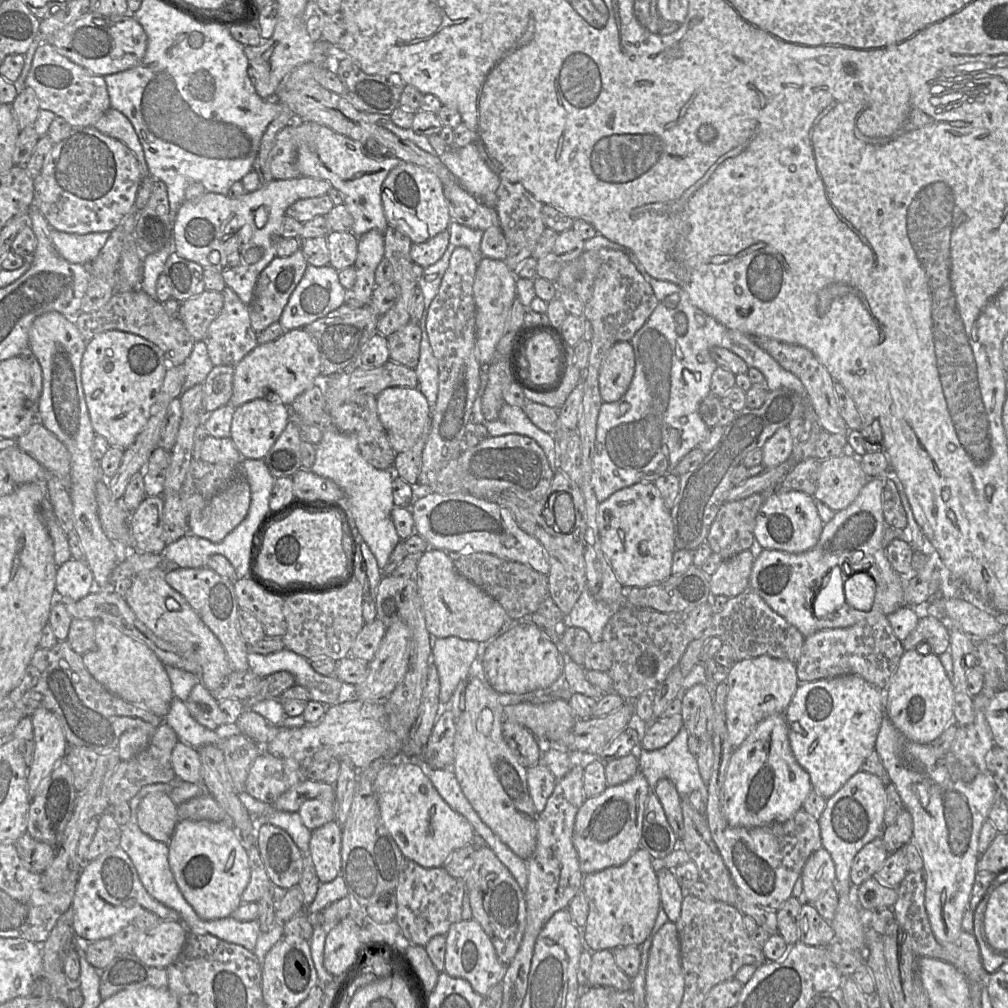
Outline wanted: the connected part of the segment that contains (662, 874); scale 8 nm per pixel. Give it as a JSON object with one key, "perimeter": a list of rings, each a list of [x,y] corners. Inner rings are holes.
{"perimeter":[[[662,867],[657,871],[661,906],[669,921],[676,923],[681,914],[684,893],[673,869]]]}

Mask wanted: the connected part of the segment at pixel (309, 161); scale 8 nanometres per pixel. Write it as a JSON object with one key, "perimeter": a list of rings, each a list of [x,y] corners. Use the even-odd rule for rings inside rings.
{"perimeter":[[[297,120],[296,127],[296,167],[299,171],[300,176],[325,180],[342,194],[344,205],[353,218],[352,233],[355,236],[360,237],[370,230],[377,230],[381,233],[384,233],[389,224],[385,217],[382,206],[382,184],[387,178],[389,172],[393,168],[398,166],[402,162],[402,160],[398,158],[387,158],[384,160],[375,160],[373,158],[370,158],[365,153],[365,149],[360,142],[341,135],[326,126],[314,122],[304,122]]]}

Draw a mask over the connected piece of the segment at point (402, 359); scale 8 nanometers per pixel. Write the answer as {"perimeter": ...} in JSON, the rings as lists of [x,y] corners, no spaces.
{"perimeter":[[[411,321],[387,336],[389,360],[415,369],[420,356],[421,337],[420,327]]]}

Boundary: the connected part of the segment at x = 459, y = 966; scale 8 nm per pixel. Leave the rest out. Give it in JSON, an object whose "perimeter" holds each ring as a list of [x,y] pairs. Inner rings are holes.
{"perimeter":[[[471,919],[453,923],[445,937],[444,972],[450,977],[466,980],[481,996],[486,996],[494,985],[502,982],[506,965],[498,959],[491,940],[477,921]]]}

